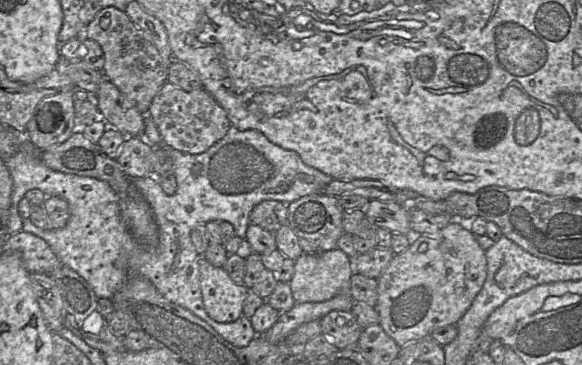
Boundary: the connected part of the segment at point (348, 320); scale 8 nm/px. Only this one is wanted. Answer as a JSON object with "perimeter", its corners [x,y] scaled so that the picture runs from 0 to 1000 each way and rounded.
{"perimeter":[[[569,852],[550,874],[550,893],[581,956],[612,942],[624,901],[603,852]]]}

